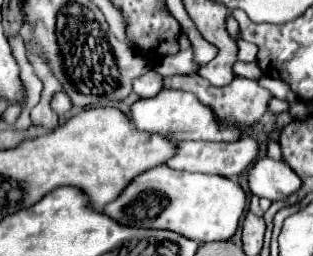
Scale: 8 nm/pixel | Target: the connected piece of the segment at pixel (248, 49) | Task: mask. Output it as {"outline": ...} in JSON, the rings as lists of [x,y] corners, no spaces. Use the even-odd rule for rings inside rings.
{"outline":[[[244,40],[237,41],[238,44],[238,60],[243,62],[254,62],[257,58],[258,48]]]}

